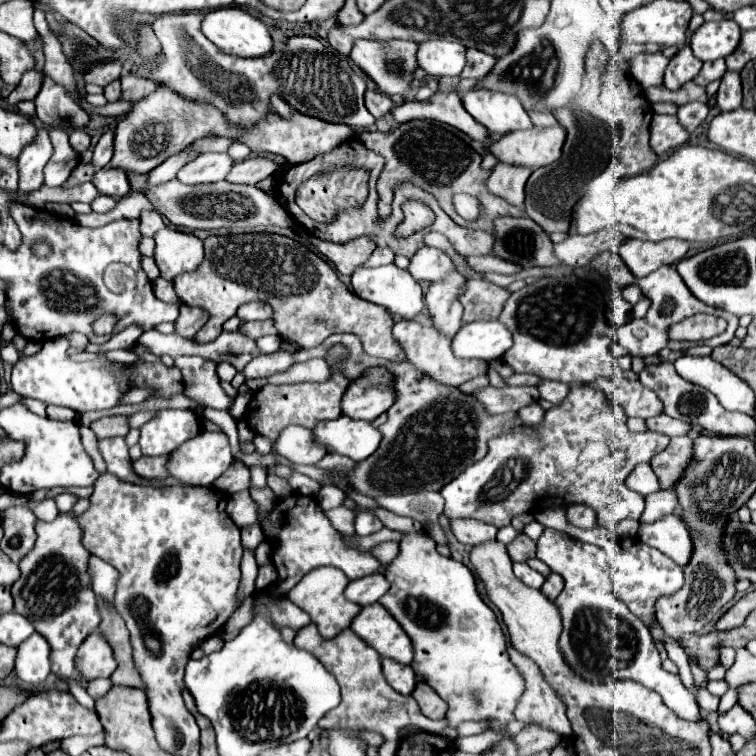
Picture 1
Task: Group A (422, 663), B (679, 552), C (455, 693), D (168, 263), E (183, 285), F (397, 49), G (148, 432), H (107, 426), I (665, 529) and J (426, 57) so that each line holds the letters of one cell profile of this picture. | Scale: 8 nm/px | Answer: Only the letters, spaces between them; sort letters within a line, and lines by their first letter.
A C
B I
D
E
F
G
H
J

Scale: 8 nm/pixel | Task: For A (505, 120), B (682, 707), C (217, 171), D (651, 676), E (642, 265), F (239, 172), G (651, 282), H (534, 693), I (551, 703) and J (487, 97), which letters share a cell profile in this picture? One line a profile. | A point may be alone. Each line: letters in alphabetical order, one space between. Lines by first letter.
A J
B D
C
E
F
G
H I

